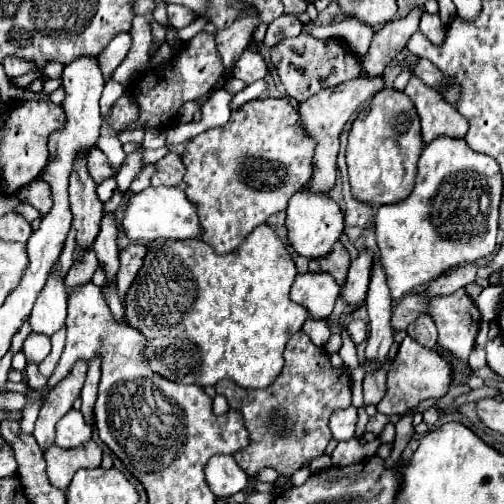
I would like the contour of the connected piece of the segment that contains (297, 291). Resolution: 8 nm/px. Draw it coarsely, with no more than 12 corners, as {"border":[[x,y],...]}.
{"border":[[297,274],[289,298],[327,320],[341,288],[327,274]]}

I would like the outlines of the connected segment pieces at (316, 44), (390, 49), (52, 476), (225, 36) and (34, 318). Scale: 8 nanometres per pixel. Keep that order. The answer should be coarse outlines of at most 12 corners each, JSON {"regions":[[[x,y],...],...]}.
{"regions":[[[283,38],[271,64],[289,98],[361,76],[341,38]],[[421,10],[391,20],[373,38],[363,72],[383,76],[417,30]],[[95,440],[65,450],[45,452],[47,476],[65,490],[79,468],[99,468],[101,448]],[[253,8],[229,28],[215,32],[225,70],[233,68],[251,44],[259,24]],[[53,268],[29,316],[31,332],[65,324],[65,284]]]}

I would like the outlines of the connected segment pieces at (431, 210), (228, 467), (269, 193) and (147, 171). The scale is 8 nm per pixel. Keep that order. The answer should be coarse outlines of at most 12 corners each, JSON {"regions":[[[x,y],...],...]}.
{"regions":[[[441,136],[373,218],[391,298],[497,248],[493,156]],[[213,456],[205,480],[215,496],[245,490],[249,478],[233,456]],[[259,98],[187,142],[203,242],[235,250],[311,178],[315,140]],[[153,164],[145,166],[131,182],[129,192],[137,194],[149,188],[155,172]]]}

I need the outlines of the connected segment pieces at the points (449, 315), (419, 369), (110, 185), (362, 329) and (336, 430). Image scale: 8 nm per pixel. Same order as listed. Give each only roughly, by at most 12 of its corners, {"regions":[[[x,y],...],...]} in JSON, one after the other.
{"regions":[[[465,288],[429,300],[439,346],[467,360],[481,316]],[[405,338],[387,370],[381,414],[439,400],[451,384],[447,360]],[[107,178],[97,186],[101,202],[113,196],[117,190],[115,178]],[[363,320],[347,324],[347,332],[355,344],[367,338],[367,324]],[[357,408],[335,410],[329,428],[335,440],[355,434]]]}

